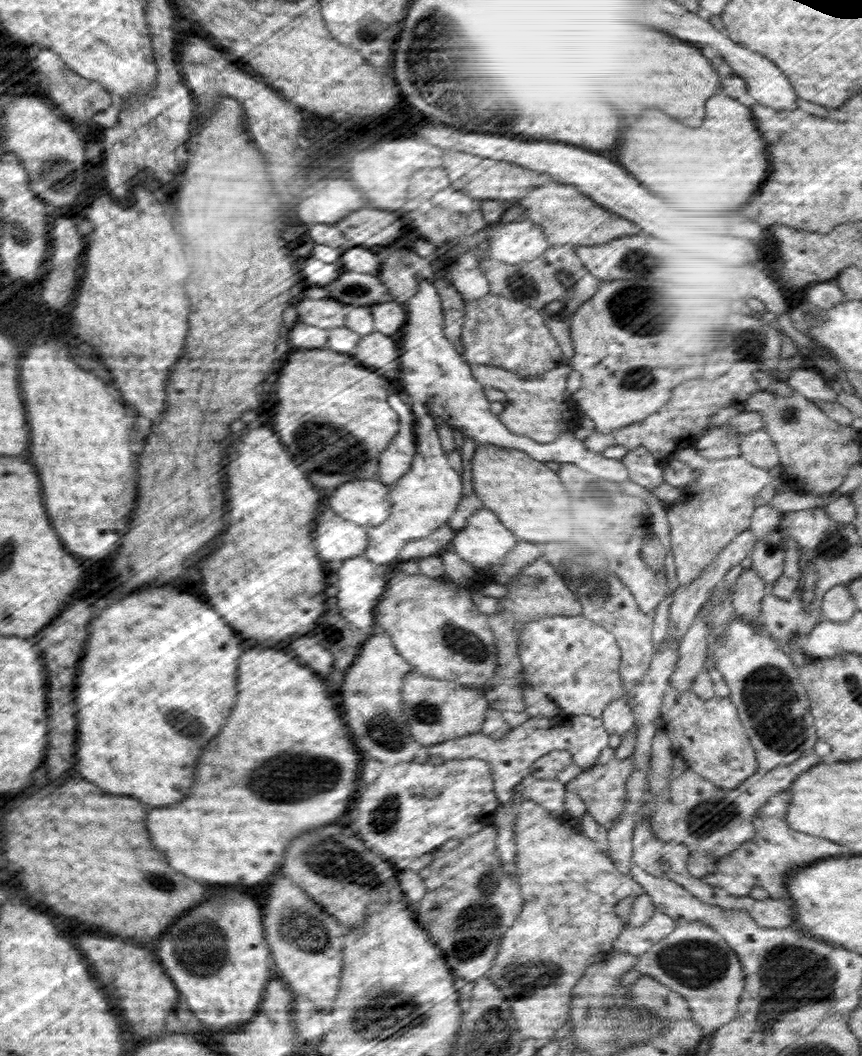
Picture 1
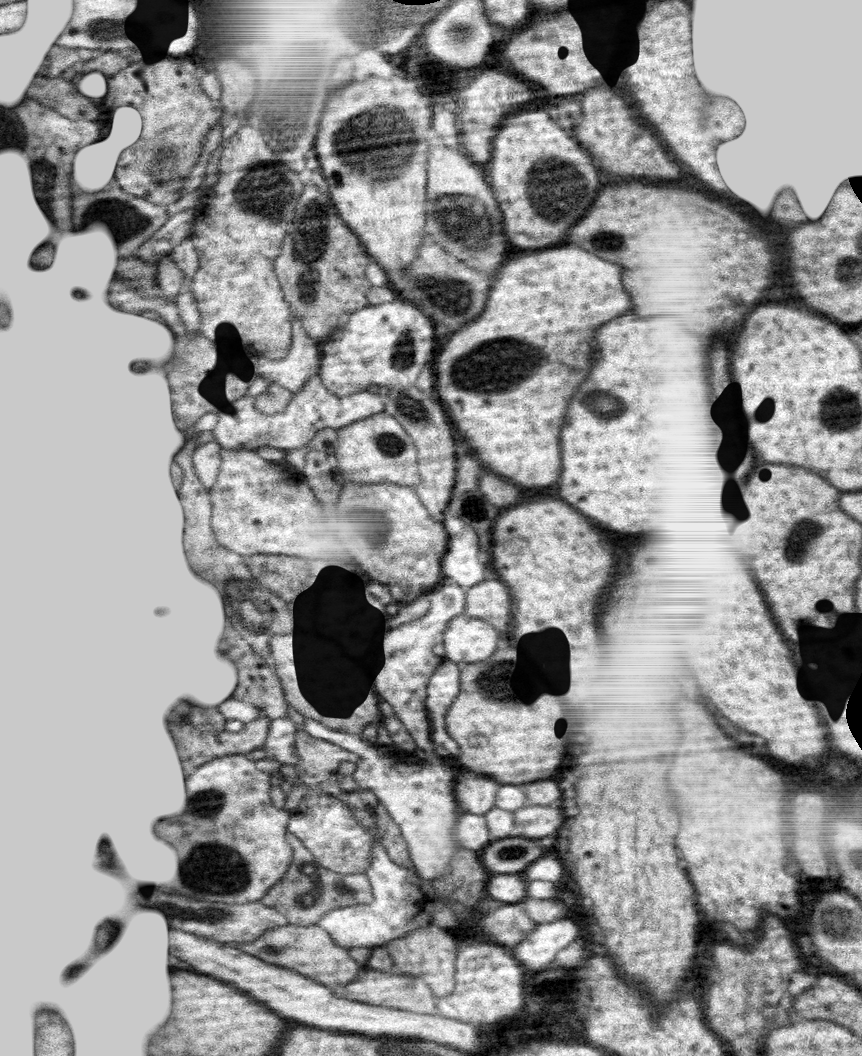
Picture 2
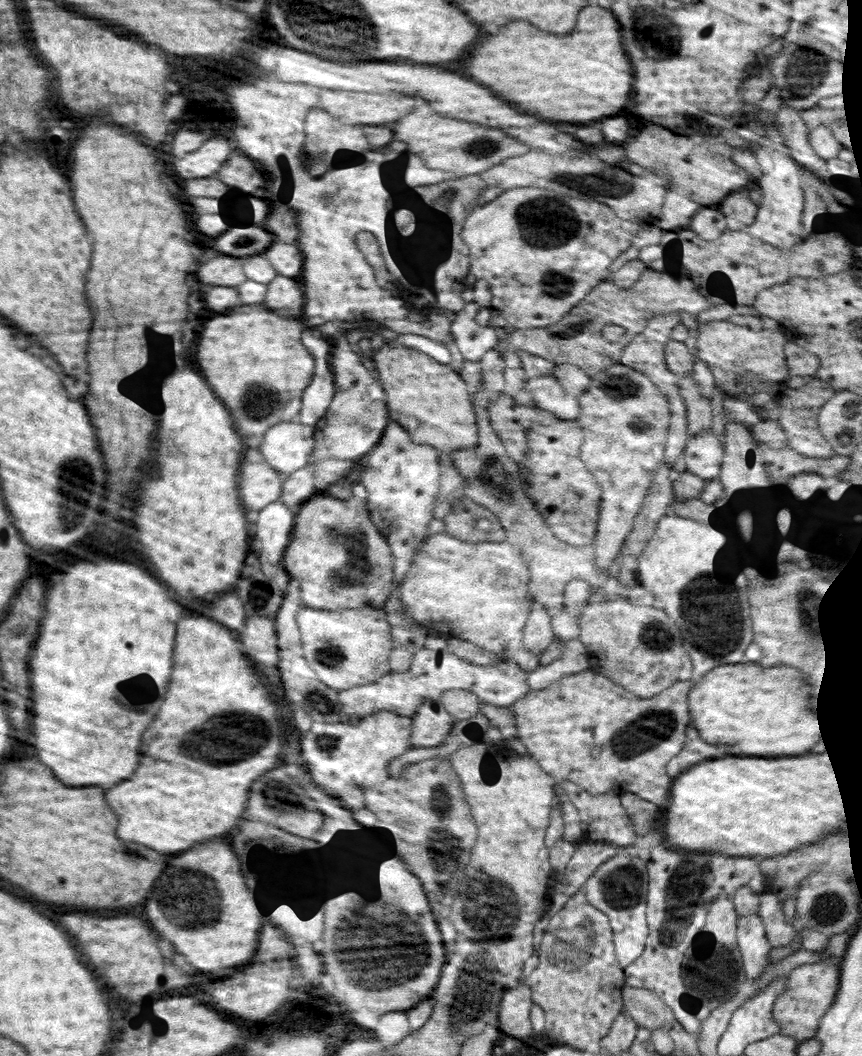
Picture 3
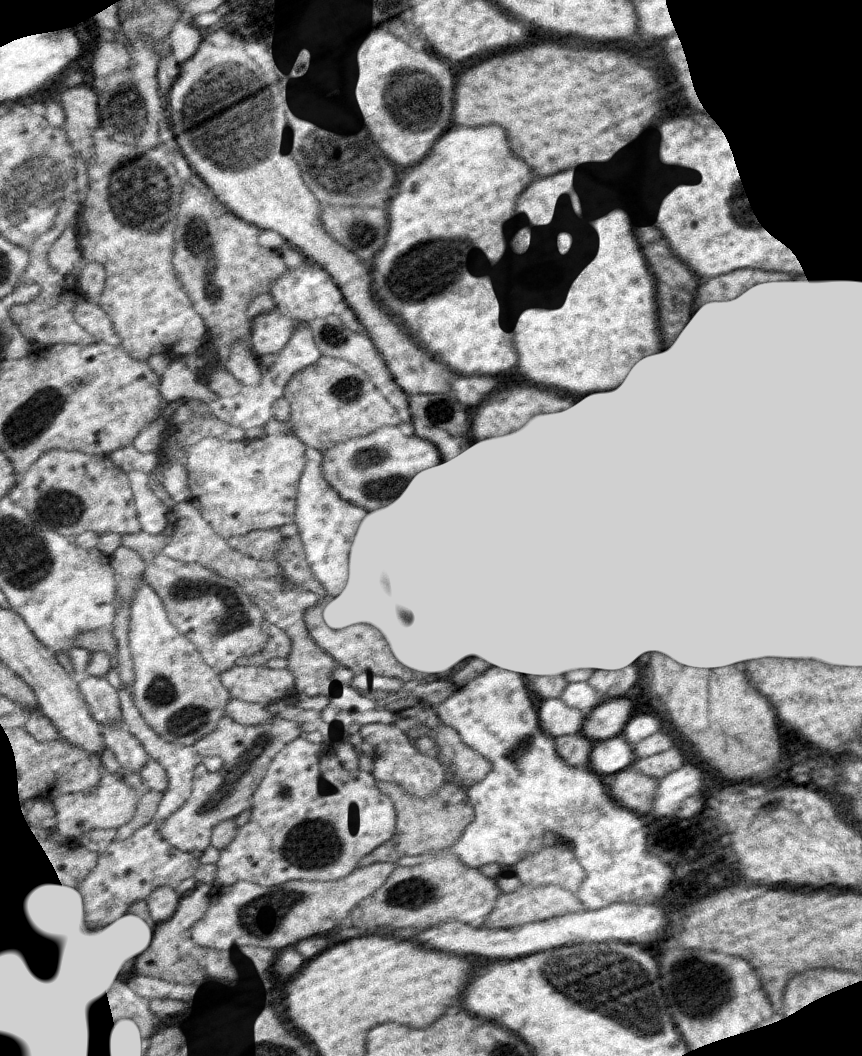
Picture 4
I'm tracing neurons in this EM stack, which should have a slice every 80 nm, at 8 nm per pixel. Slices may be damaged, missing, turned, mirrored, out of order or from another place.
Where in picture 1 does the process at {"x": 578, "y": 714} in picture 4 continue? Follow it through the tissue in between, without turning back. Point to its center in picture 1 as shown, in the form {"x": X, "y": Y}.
{"x": 389, "y": 318}

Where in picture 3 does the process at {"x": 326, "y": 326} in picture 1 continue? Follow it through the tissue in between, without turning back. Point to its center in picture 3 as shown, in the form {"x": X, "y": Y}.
{"x": 222, "y": 271}

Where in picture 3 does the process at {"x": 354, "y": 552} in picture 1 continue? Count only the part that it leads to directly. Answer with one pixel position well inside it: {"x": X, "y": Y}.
{"x": 262, "y": 487}

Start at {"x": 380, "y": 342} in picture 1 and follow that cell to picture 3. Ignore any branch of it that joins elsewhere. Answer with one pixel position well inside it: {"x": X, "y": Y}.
{"x": 285, "y": 297}

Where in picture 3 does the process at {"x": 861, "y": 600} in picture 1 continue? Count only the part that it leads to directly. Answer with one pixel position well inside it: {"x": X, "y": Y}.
{"x": 808, "y": 487}

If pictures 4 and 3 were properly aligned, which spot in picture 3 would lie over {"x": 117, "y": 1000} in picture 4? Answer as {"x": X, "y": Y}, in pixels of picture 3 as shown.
{"x": 771, "y": 158}

